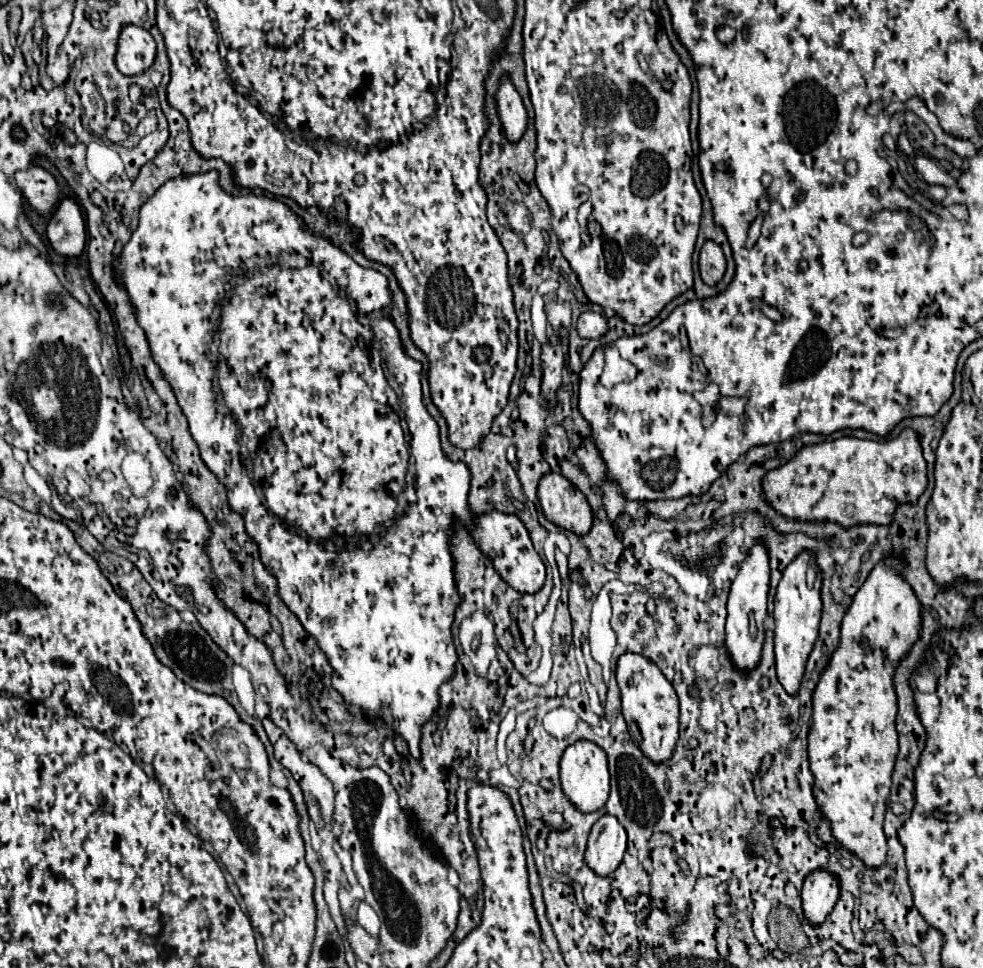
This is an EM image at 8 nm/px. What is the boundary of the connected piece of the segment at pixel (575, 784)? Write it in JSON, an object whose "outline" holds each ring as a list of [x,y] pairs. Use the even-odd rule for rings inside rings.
{"outline":[[[579,740],[563,752],[561,758],[561,788],[571,804],[579,812],[595,812],[609,798],[609,770],[607,770],[607,754],[589,740]]]}

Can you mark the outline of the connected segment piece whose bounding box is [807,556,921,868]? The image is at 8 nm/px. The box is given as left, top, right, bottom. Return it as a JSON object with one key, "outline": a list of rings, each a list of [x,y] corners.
{"outline":[[[889,556],[873,568],[865,584],[853,598],[841,624],[841,642],[833,652],[827,668],[821,672],[813,692],[813,716],[807,736],[809,768],[815,776],[813,796],[819,812],[829,820],[833,838],[841,848],[859,856],[867,868],[881,868],[887,856],[887,840],[883,834],[883,816],[887,808],[891,772],[897,758],[897,696],[893,688],[893,674],[899,660],[919,638],[921,604],[911,586],[901,578],[903,560]]]}

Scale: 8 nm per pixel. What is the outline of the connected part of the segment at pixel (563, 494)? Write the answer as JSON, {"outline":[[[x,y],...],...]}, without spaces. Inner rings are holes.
{"outline":[[[549,472],[539,480],[537,498],[543,514],[555,526],[571,530],[579,536],[591,530],[591,506],[581,490],[577,490],[561,474]]]}

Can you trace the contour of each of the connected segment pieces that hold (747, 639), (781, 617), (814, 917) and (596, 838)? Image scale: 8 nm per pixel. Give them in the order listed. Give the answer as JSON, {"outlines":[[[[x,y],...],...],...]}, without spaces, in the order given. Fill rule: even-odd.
{"outlines":[[[[757,542],[745,562],[741,562],[737,578],[731,584],[731,594],[727,602],[727,638],[725,648],[729,652],[731,664],[741,672],[751,672],[759,664],[763,638],[765,638],[765,618],[767,618],[767,588],[769,588],[769,556],[761,542]]],[[[801,552],[783,572],[783,578],[777,586],[775,594],[775,670],[777,680],[785,688],[787,694],[797,696],[799,684],[805,672],[805,662],[813,650],[813,644],[817,640],[819,620],[821,620],[821,578],[815,580],[813,588],[807,588],[805,584],[805,570],[811,562],[811,552]]],[[[815,870],[805,878],[801,900],[803,900],[803,916],[811,926],[823,924],[823,920],[833,910],[839,898],[839,880],[825,872]]],[[[601,816],[589,834],[585,862],[597,876],[611,874],[623,860],[627,850],[627,834],[615,824],[615,816]]]]}

